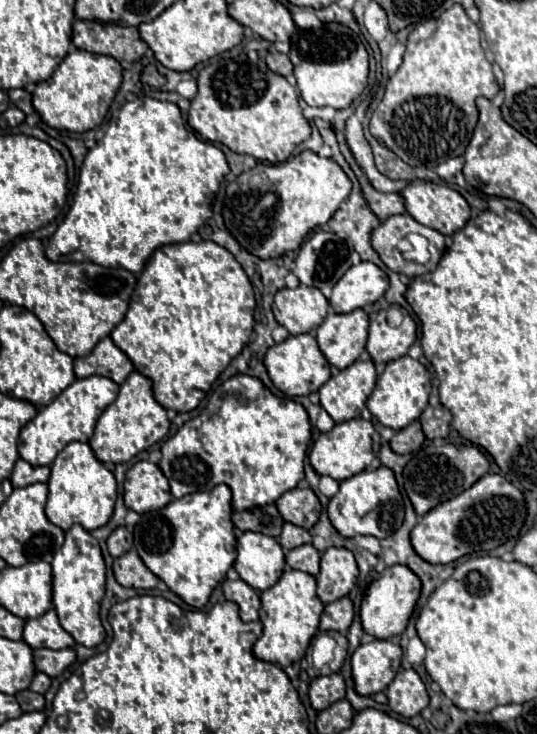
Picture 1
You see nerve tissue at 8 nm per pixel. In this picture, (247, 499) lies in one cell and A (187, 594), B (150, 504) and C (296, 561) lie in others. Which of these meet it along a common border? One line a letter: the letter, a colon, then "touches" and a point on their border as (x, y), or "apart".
A: touches (210, 490)
B: touches (166, 479)
C: apart

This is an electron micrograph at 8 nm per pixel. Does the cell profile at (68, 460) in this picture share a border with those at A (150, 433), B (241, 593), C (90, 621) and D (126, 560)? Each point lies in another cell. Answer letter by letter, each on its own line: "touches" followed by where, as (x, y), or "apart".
A: touches (95, 455)
B: apart
C: touches (81, 526)
D: apart

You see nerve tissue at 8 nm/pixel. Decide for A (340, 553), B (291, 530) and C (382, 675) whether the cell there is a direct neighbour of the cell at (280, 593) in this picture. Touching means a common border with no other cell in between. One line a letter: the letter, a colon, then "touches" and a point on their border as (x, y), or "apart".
A: touches (317, 593)
B: apart
C: apart

